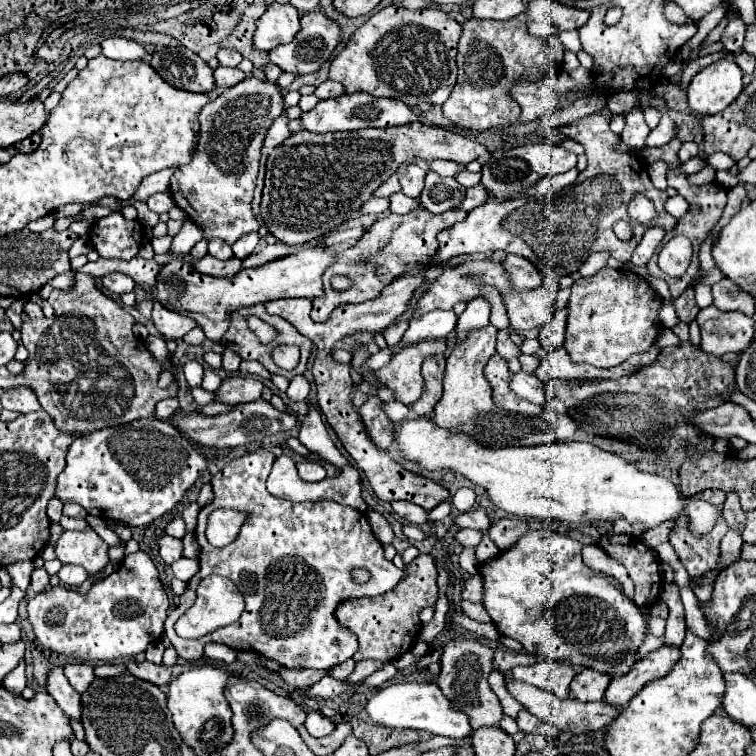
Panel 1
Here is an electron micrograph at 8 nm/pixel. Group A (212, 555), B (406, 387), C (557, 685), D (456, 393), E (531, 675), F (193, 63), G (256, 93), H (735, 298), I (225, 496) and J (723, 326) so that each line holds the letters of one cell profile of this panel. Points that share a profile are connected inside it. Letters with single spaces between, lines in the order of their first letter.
A I
B
C E
D
F
G
H
J

